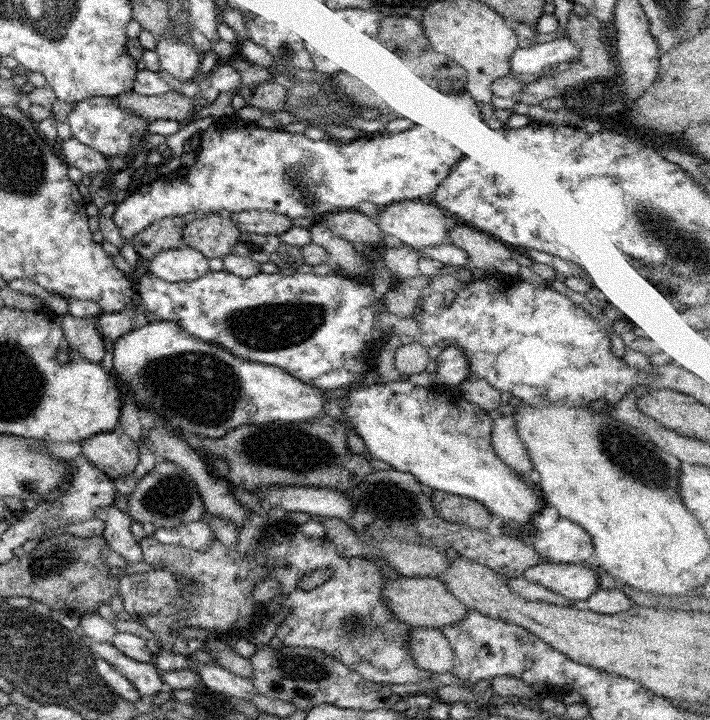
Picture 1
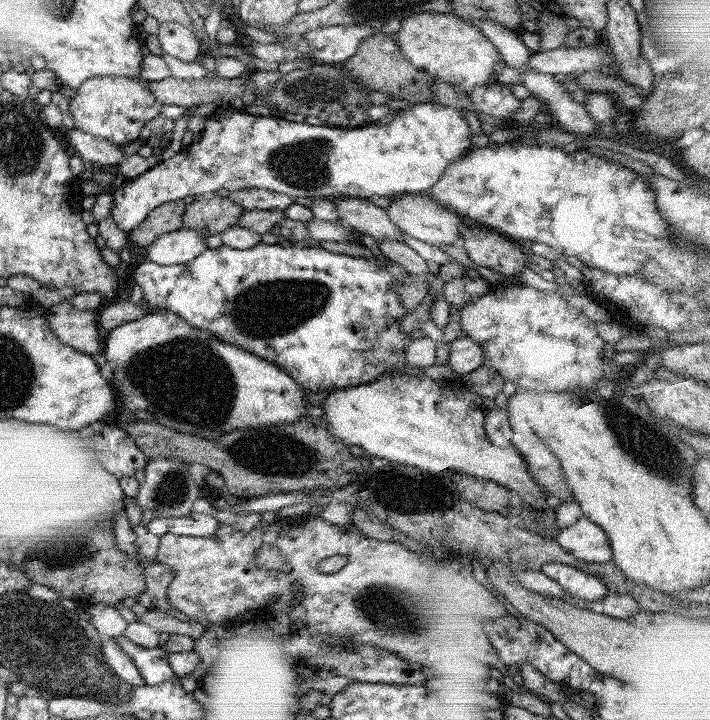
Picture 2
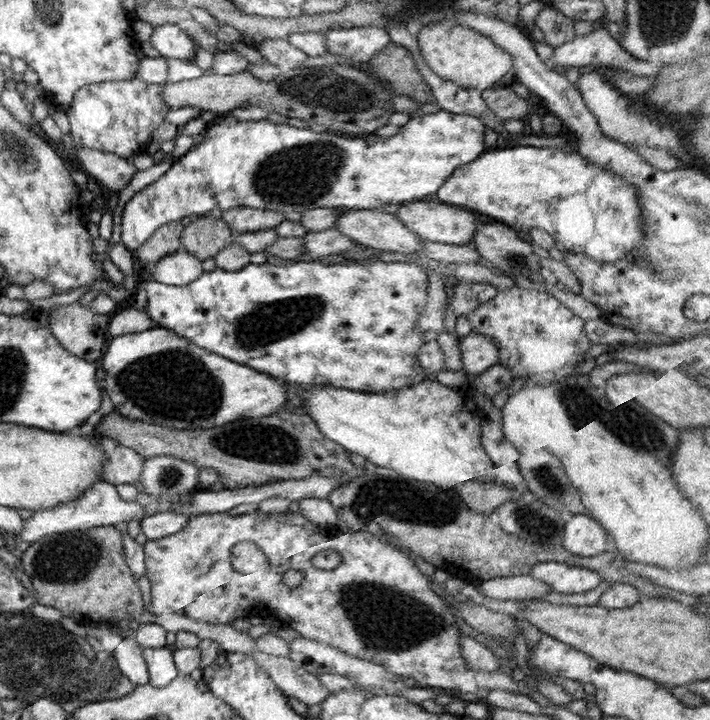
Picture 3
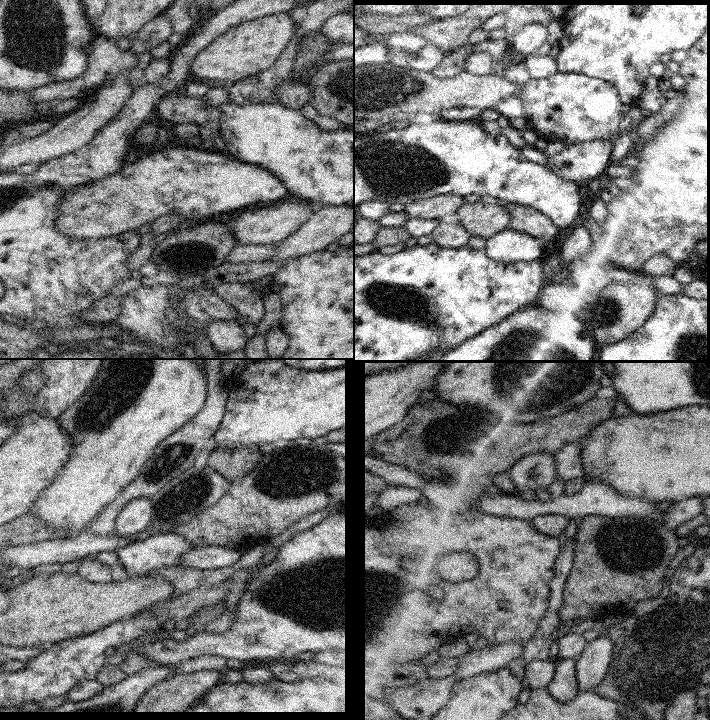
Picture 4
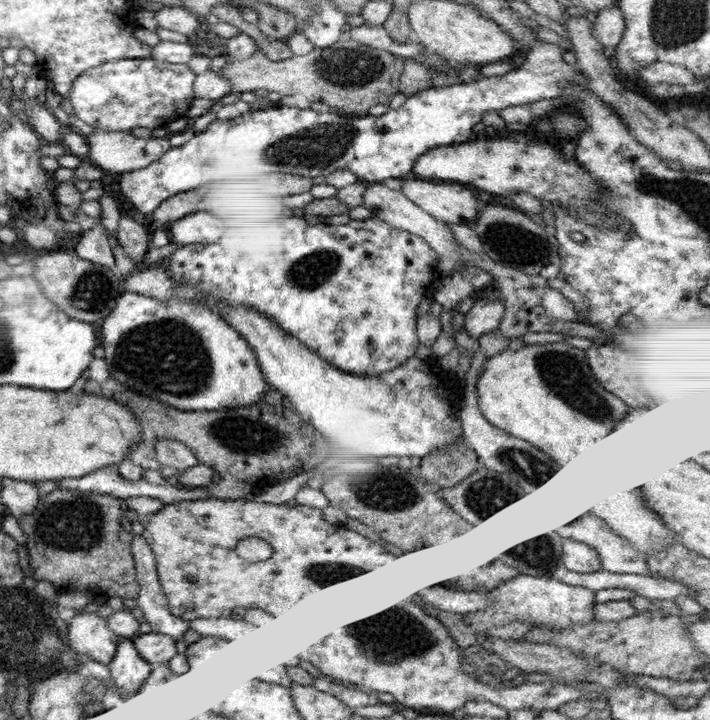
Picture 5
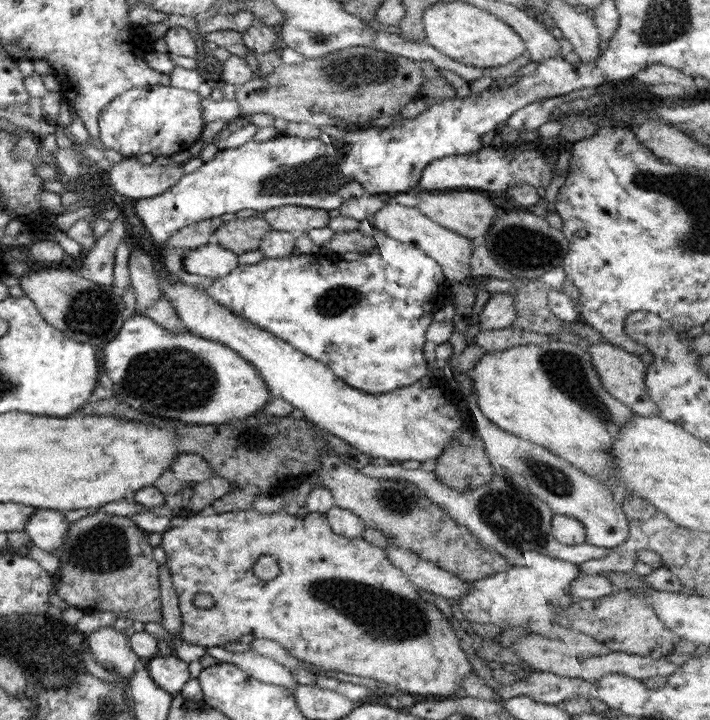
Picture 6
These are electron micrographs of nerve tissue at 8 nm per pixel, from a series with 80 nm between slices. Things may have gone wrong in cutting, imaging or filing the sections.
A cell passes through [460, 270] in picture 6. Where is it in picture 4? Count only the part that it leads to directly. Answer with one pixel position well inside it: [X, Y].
[324, 228]

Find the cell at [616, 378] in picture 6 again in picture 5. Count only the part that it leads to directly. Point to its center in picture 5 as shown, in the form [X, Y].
[617, 370]

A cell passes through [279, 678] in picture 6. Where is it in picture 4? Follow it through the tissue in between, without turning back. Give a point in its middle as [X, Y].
[493, 657]

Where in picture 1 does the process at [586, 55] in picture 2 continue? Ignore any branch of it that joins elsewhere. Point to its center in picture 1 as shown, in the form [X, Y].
[536, 57]

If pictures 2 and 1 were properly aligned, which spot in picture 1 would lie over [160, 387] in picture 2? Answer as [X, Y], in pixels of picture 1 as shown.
[162, 390]

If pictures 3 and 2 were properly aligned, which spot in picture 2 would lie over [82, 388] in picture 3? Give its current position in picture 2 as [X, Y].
[83, 380]

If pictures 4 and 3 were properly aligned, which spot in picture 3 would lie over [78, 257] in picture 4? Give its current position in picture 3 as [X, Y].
[608, 274]

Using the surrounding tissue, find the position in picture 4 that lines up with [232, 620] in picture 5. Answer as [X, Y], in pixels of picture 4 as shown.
[482, 650]

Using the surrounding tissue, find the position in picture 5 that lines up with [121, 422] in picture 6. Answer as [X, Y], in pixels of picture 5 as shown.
[107, 396]

